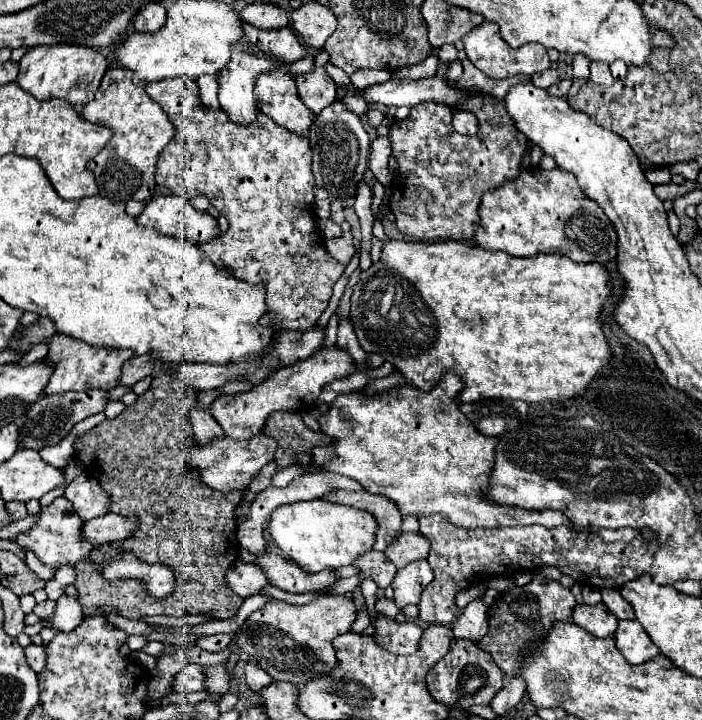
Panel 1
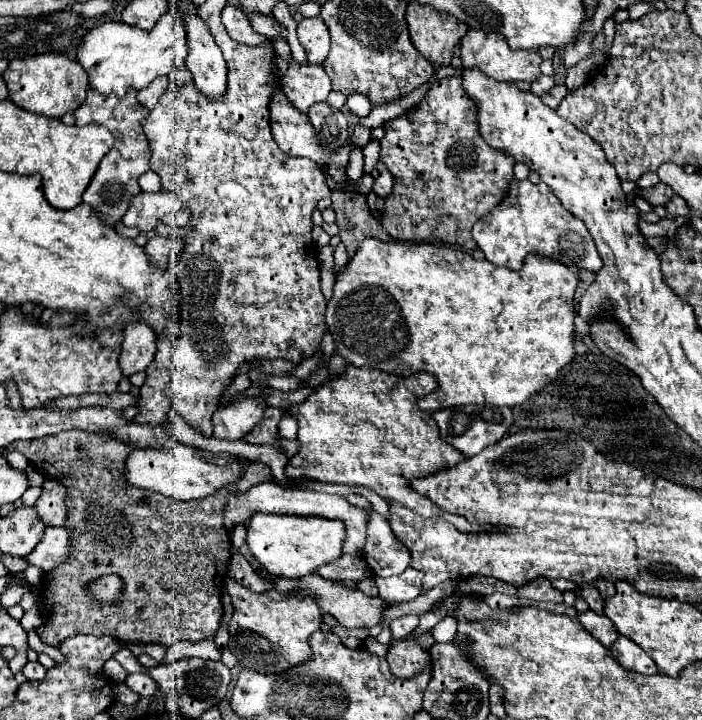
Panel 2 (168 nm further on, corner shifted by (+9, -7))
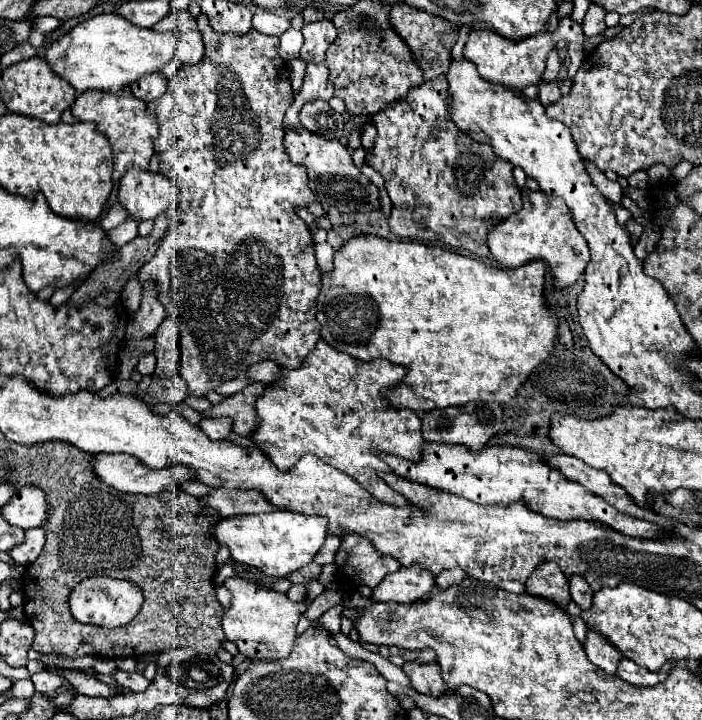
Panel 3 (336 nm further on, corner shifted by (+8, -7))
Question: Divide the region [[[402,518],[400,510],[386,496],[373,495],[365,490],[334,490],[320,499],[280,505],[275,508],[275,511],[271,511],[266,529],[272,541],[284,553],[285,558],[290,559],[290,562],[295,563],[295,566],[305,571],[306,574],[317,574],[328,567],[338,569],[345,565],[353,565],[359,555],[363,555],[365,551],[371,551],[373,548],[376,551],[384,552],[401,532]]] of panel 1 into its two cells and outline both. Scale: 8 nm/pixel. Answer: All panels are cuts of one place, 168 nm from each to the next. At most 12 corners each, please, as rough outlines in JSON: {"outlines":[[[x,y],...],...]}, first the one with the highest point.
{"outlines":[[[334,490],[321,498],[356,507],[377,522],[373,546],[384,552],[401,532],[403,517],[386,496]],[[320,498],[280,505],[266,529],[306,574],[353,565],[377,522]]]}

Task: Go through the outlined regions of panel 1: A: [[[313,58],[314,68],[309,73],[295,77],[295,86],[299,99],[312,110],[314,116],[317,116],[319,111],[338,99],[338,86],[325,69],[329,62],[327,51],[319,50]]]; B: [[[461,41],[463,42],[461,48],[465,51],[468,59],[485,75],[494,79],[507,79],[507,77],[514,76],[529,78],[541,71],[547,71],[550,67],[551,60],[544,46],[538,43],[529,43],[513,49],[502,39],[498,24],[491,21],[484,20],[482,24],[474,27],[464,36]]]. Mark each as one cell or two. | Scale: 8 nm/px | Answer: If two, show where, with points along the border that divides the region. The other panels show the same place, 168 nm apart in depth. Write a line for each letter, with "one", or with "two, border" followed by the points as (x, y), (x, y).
A: one
B: one

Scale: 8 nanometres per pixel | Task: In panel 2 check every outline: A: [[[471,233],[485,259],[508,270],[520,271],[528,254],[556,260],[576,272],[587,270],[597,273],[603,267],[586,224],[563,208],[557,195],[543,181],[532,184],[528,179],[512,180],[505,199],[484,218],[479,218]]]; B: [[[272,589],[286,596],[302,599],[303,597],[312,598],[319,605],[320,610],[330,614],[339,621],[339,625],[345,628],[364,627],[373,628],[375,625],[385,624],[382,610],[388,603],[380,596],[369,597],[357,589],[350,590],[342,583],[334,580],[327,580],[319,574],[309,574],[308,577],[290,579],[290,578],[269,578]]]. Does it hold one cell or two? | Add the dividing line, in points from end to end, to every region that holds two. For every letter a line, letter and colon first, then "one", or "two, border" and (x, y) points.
A: one
B: one

